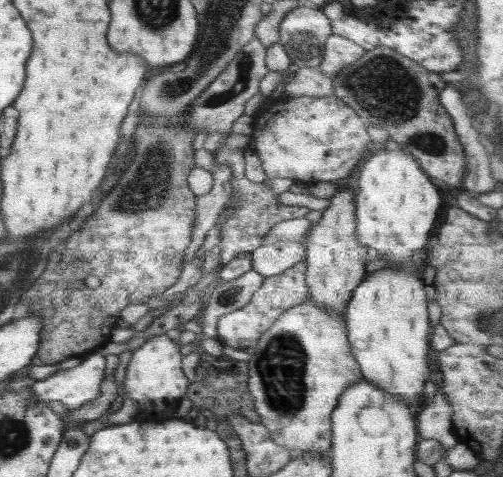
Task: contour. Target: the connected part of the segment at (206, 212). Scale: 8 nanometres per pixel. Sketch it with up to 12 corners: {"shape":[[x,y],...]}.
{"shape":[[232,167],[212,171],[212,188],[198,195],[197,222],[182,256],[187,264],[231,198]]}

